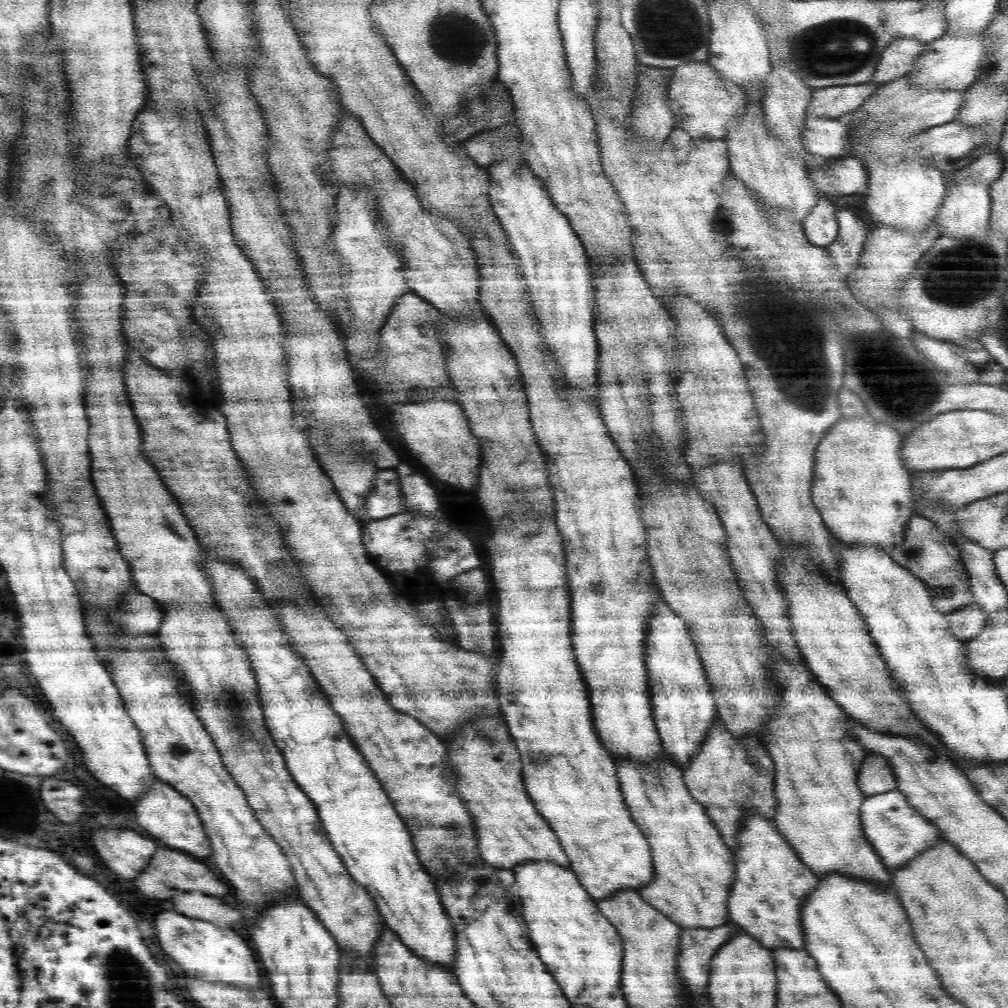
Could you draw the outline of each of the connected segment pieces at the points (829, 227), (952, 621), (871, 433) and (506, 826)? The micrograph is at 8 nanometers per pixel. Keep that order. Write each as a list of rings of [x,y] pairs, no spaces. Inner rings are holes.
[[[821,196],[810,214],[804,218],[803,231],[813,245],[826,248],[836,240],[839,230],[837,212],[836,206]]]
[[[975,603],[948,612],[950,634],[967,642],[984,630],[987,620],[986,613]]]
[[[871,416],[860,418],[839,418],[838,422],[831,426],[831,430],[824,434],[815,449],[815,465],[814,478],[811,488],[811,497],[815,507],[820,511],[824,524],[830,529],[833,535],[840,538],[843,544],[848,544],[850,547],[862,548],[880,548],[886,552],[890,552],[896,545],[902,544],[905,537],[906,528],[910,518],[914,515],[915,496],[913,486],[911,484],[910,472],[903,466],[901,455],[899,454],[898,444],[902,442],[902,436],[894,428],[877,423]]]
[[[474,718],[458,738],[447,742],[447,762],[456,777],[456,795],[463,800],[478,840],[480,856],[499,869],[513,870],[526,861],[552,861],[570,868],[557,834],[534,807],[523,782],[521,756],[500,718]]]

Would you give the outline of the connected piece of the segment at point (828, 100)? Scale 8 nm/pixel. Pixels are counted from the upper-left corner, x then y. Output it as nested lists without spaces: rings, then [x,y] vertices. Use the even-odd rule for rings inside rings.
[[[848,83],[842,86],[819,87],[812,90],[812,101],[807,106],[806,114],[818,118],[839,118],[843,114],[857,110],[872,96],[878,84]]]

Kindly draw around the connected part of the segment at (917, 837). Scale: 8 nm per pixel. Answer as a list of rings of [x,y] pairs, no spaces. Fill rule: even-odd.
[[[897,789],[864,799],[860,815],[865,837],[873,844],[874,851],[885,866],[889,867],[892,875],[899,867],[906,866],[910,858],[934,847],[941,836],[941,832],[930,821],[910,807],[906,797]]]

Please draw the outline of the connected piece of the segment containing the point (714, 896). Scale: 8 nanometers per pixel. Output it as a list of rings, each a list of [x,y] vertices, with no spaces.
[[[663,752],[656,768],[634,761],[618,761],[615,765],[624,802],[654,854],[654,882],[637,892],[682,929],[724,925],[729,916],[726,900],[737,872],[735,858],[706,810],[698,802],[684,806],[686,800],[695,801],[687,790],[683,768],[666,760]]]

